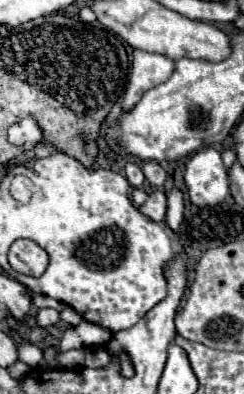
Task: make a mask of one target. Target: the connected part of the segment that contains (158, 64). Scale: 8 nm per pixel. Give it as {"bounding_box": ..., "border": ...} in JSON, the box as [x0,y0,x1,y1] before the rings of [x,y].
{"bounding_box":[122,50,175,112],"border":[[[135,50],[133,68],[122,97],[122,112],[131,110],[149,88],[165,82],[173,74],[173,68],[175,68],[175,62],[169,60],[167,56]]]}

